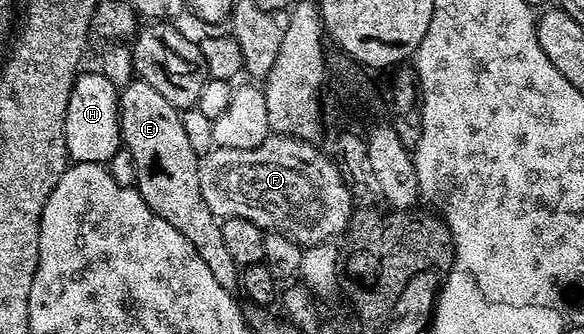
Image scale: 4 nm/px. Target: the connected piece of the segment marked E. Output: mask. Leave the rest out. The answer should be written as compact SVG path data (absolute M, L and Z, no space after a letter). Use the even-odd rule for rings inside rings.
M140 78L130 80L120 89L119 103L121 105L121 143L131 152L131 158L134 159L133 178L137 193L141 195L143 202L147 202L147 206L151 206L155 214L159 214L159 218L163 218L163 222L175 226L175 230L179 230L179 234L183 234L187 242L195 246L199 258L207 262L207 270L211 270L211 275L215 278L215 282L219 282L219 286L230 290L236 289L239 284L239 266L235 258L231 258L231 253L227 251L227 246L223 242L221 220L211 210L211 206L203 202L203 190L199 190L201 162L195 150L191 150L189 139L183 130L181 112L175 106L171 106L171 102L167 102L167 98L159 94L159 90L147 86L147 82L143 82Z

